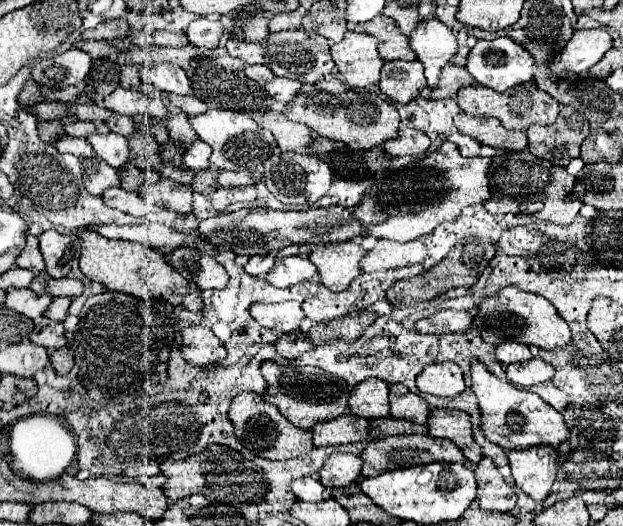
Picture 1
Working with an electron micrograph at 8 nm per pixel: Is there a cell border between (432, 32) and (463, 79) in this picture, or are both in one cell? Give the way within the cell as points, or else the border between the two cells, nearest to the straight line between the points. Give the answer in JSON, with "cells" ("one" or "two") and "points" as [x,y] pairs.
{"cells":"two","points":[[428,91],[435,89],[439,85],[441,79],[441,72],[445,69],[445,66],[451,62]]}

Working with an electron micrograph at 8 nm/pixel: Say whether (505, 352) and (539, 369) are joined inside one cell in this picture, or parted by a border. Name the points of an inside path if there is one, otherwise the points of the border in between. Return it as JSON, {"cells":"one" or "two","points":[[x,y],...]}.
{"cells":"two","points":[[504,364],[509,365],[510,363],[517,363],[520,361],[529,361],[530,359],[533,359],[533,356],[535,354]]}

